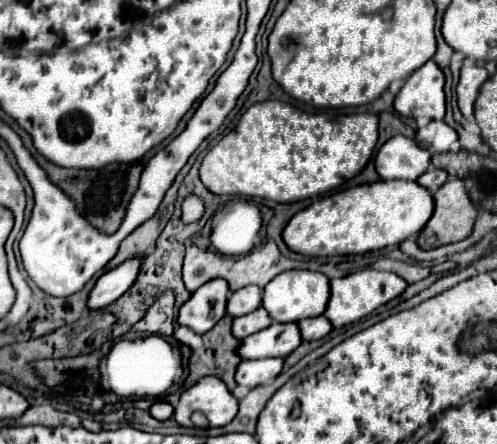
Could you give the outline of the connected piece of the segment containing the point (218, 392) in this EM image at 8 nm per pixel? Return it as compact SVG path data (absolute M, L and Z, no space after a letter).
M208 376L198 380L180 396L174 418L180 426L192 426L190 416L194 412L202 412L208 418L208 428L224 426L234 420L238 412L238 400L230 394L222 380Z

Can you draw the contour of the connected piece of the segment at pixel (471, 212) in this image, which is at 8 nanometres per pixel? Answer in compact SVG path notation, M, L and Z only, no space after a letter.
M448 178L446 184L442 184L438 188L438 192L434 192L434 214L428 220L428 224L420 230L416 242L422 250L430 250L430 248L438 248L438 246L444 246L450 242L464 240L466 236L470 236L476 216L478 216L478 210L470 200L470 196L464 188L464 182L460 178Z

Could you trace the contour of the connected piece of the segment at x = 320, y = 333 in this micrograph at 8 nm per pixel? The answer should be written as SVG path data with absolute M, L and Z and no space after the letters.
M324 314L316 316L316 318L300 320L298 326L300 326L300 332L302 332L302 340L320 340L332 330L332 324L326 320Z

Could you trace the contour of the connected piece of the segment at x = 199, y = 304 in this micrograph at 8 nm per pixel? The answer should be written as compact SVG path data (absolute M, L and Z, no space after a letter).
M210 280L200 286L190 300L180 308L178 322L180 326L192 328L196 334L208 332L224 314L226 314L226 298L228 298L228 282L226 280Z

